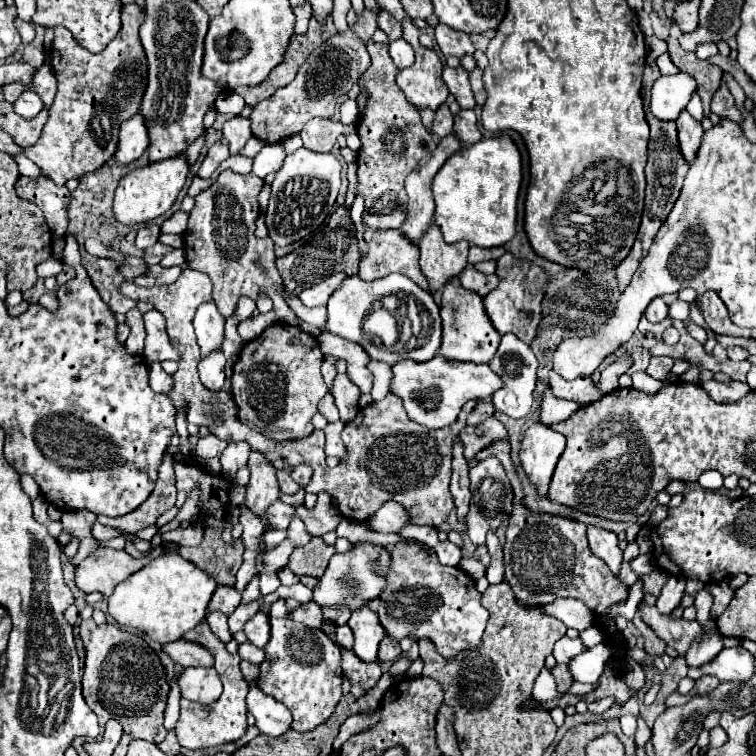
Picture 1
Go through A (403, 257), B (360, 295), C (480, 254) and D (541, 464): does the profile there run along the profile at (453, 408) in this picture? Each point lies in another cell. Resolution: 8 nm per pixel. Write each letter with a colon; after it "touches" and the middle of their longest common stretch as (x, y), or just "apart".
A: apart
B: touches (415, 361)
C: apart
D: apart

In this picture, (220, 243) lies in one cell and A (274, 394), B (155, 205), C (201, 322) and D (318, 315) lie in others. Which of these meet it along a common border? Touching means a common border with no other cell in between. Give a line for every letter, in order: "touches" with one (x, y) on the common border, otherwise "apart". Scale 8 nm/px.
A: touches (297, 327)
B: apart
C: touches (218, 309)
D: touches (297, 315)

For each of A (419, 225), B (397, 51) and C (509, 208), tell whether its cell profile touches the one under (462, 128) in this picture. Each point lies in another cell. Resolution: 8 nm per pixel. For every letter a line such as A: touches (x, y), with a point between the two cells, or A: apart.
A: touches (459, 139)
B: apart
C: touches (474, 143)

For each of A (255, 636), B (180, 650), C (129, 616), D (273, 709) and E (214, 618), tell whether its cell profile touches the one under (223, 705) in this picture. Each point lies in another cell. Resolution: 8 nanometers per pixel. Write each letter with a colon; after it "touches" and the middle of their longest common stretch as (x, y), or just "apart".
A: apart
B: touches (202, 647)
C: touches (194, 627)
D: touches (245, 700)
E: touches (214, 633)

